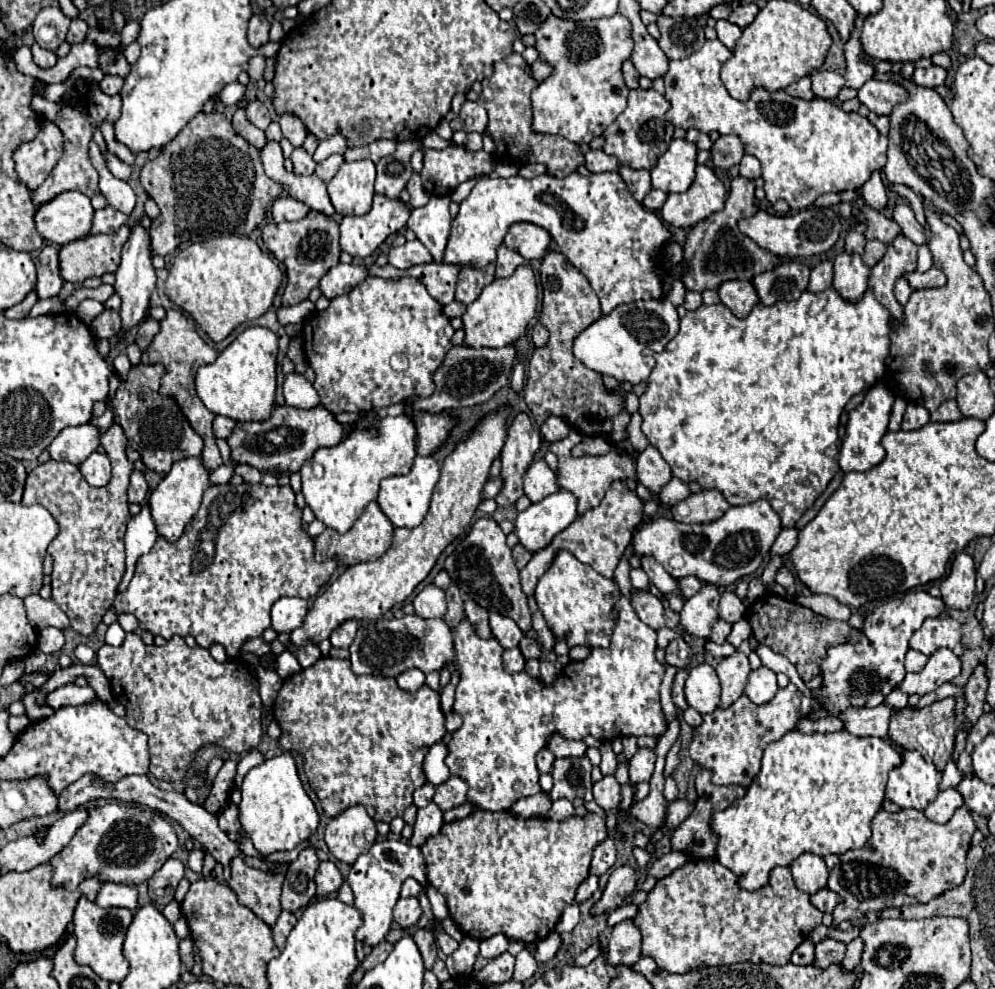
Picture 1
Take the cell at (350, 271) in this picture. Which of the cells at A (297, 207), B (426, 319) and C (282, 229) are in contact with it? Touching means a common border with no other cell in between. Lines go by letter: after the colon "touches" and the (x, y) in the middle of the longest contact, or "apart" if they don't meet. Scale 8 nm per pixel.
A: apart
B: touches (349, 290)
C: touches (325, 273)

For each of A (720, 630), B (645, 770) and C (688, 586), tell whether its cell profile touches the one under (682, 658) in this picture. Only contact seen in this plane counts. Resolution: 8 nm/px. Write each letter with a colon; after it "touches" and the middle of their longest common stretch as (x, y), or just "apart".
A: apart
B: apart
C: apart

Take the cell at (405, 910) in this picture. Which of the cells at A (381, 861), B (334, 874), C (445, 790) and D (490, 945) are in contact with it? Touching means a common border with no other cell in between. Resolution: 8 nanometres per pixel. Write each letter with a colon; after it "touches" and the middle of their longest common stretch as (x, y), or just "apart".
A: touches (393, 908)
B: apart
C: apart
D: apart

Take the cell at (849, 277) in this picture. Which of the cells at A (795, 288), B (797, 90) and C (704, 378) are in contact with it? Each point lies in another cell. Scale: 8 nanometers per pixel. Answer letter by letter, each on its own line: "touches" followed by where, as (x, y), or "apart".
A: apart
B: apart
C: touches (848, 299)

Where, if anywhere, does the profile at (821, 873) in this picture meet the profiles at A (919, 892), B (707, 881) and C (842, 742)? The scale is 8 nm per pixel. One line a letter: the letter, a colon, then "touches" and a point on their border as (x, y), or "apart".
A: touches (827, 878)
B: touches (795, 884)
C: touches (804, 853)

